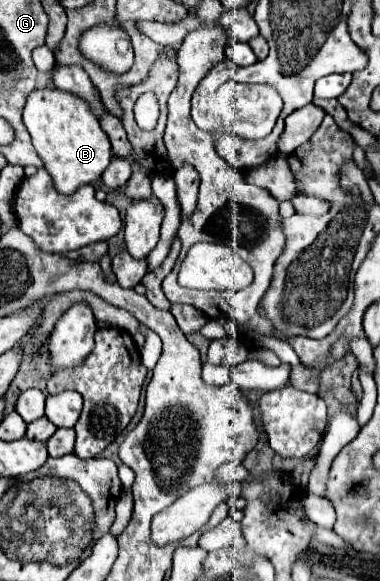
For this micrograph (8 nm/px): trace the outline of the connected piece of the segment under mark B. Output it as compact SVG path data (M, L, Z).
M58 88L34 90L24 106L24 124L32 136L32 144L52 176L54 188L60 194L72 194L84 184L94 184L112 160L110 138L102 132L100 122L90 112L88 104Z

